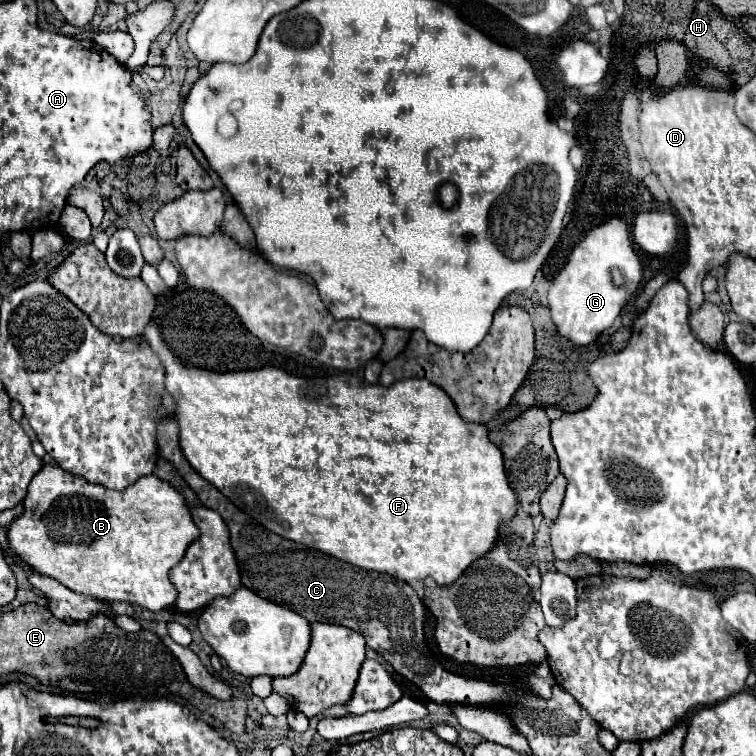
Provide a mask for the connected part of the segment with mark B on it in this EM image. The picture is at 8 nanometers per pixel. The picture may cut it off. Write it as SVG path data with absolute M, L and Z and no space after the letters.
M46 464L32 478L24 512L8 528L8 558L22 560L32 572L56 578L66 588L108 602L130 602L162 610L176 602L168 570L176 566L186 546L198 538L184 498L154 474L126 490L108 490Z

